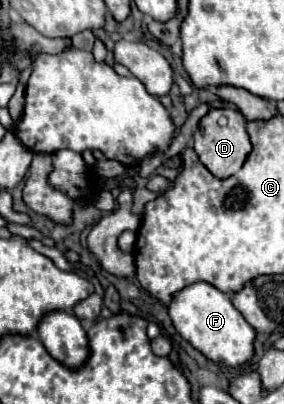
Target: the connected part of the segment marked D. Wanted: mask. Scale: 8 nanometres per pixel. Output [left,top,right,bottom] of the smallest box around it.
[193,109,251,179]

